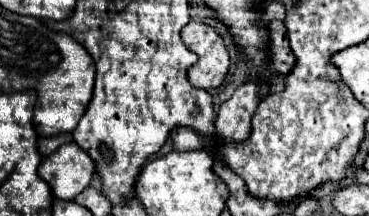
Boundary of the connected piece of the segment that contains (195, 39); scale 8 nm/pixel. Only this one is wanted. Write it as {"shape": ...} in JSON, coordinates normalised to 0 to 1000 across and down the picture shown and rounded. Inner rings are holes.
{"shape":[[[515,97],[493,134],[493,181],[504,218],[537,255],[537,292],[509,329],[509,375],[558,421],[596,403],[618,338],[623,264],[585,134],[558,106]]]}

